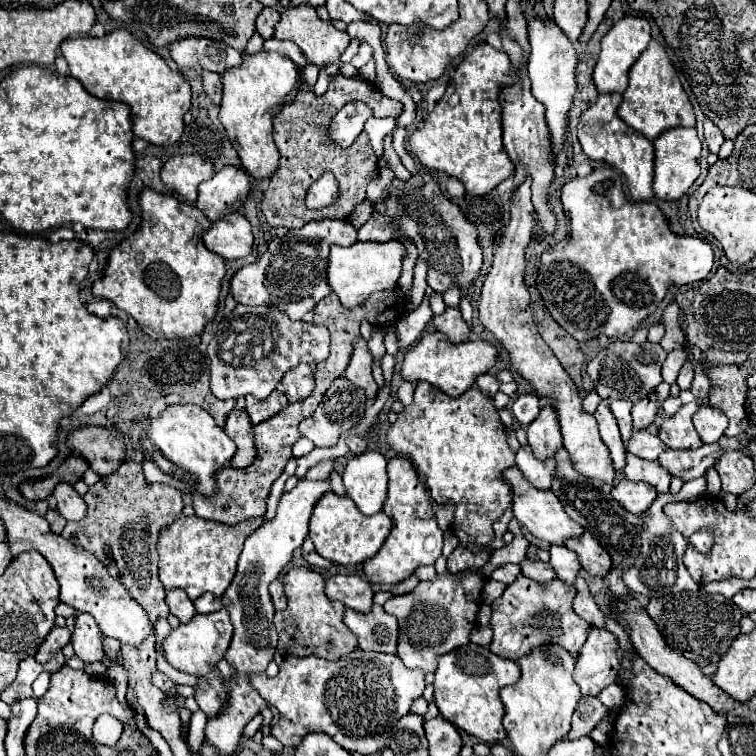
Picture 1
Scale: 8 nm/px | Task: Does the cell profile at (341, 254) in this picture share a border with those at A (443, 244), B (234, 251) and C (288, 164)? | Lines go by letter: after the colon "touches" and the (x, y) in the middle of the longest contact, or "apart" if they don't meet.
A: touches (376, 241)
B: apart
C: apart

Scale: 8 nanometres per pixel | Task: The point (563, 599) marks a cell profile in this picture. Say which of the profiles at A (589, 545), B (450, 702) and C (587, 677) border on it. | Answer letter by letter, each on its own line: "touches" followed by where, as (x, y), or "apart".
A: apart
B: touches (501, 656)
C: touches (584, 643)

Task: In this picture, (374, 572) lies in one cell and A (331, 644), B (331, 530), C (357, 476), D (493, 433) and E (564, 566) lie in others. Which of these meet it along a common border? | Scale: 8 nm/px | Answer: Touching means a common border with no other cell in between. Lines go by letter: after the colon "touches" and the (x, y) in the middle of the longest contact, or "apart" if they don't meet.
A: apart
B: touches (385, 538)
C: touches (387, 483)
D: touches (410, 460)
E: apart

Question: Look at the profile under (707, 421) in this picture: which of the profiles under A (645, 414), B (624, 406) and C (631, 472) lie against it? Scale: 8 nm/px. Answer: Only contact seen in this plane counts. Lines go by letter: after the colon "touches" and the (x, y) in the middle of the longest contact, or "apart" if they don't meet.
A: apart
B: apart
C: apart

